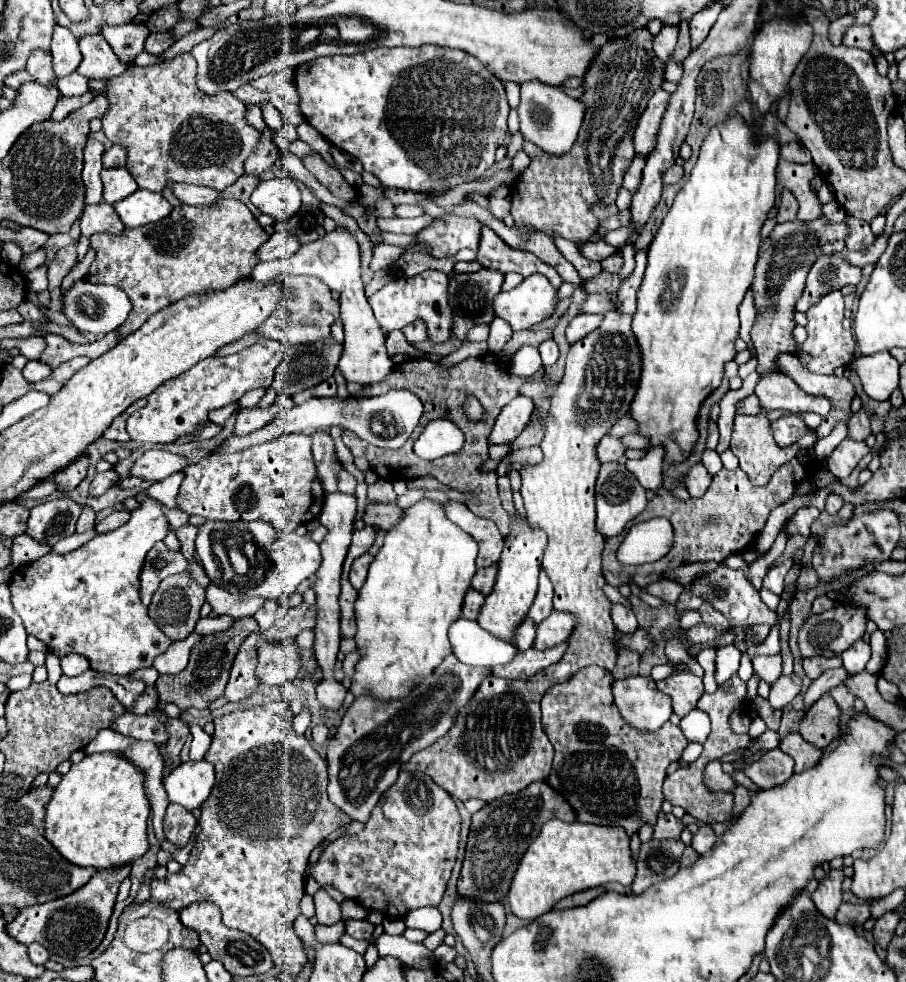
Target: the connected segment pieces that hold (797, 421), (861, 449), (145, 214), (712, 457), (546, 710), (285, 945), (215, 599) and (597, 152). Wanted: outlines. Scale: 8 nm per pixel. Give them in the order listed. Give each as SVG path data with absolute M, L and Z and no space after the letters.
M799 414L783 415L771 422L771 432L775 436L775 444L779 444L781 448L795 444L801 436L805 436L811 430L813 428L809 428Z
M845 438L843 444L839 444L839 448L827 458L829 470L839 478L847 478L867 452L869 448L865 442L855 442L855 440Z
M137 190L113 206L127 228L139 228L159 222L167 218L173 210L173 206L163 198L161 192L149 190Z
M705 450L703 452L703 466L707 468L707 472L711 476L715 476L719 470L721 470L721 458L715 450Z
M587 666L579 670L571 680L555 684L555 688L551 688L543 696L541 700L543 730L555 748L555 760L547 782L569 800L569 804L577 812L579 822L623 826L631 836L643 826L643 822L655 824L655 816L663 804L665 770L671 762L681 758L681 752L687 746L687 738L683 736L681 728L671 722L663 724L653 734L635 732L633 728L627 728L613 702L611 694L613 682L615 678L607 670L599 666Z
M267 702L267 704L261 704L261 706L255 706L255 708L247 708L247 710L235 710L235 712L229 712L225 716L219 716L213 720L215 724L215 732L211 736L211 746L205 754L205 760L207 762L213 762L215 766L215 778L217 778L217 784L215 788L211 790L209 798L203 802L203 806L199 808L199 834L195 836L195 844L191 848L191 854L189 854L189 860L187 864L177 872L177 874L169 874L165 880L153 880L151 882L151 898L155 902L161 902L161 904L167 904L169 908L173 910L183 910L195 902L213 902L221 914L223 914L223 924L229 926L229 928L235 928L235 930L241 930L241 932L247 932L251 934L255 940L259 940L273 956L275 960L275 966L303 966L307 962L307 956L303 952L303 946L301 946L301 940L297 938L295 930L293 930L293 922L295 918L301 914L299 910L299 902L305 894L305 868L307 868L307 858L311 854L311 850L315 846L319 846L331 832L335 832L337 828L345 826L351 822L351 818L341 810L337 808L335 804L329 802L327 798L327 762L325 758L319 756L319 752L311 746L311 742L305 738L305 736L299 736L295 730L293 730L293 712L289 706L279 706L279 702Z
M209 584L205 588L205 596L207 596L207 602L211 604L215 614L229 614L229 616L237 616L237 618L253 616L263 606L263 600L237 596L237 594L231 594L231 592L215 586L215 584Z
M639 28L625 38L613 38L601 46L595 62L583 78L585 94L581 100L587 104L585 120L579 132L577 142L571 152L565 156L547 156L541 148L535 148L531 142L525 142L523 150L529 154L529 168L517 178L511 186L511 216L515 220L515 228L531 228L553 238L565 238L571 242L587 242L597 230L597 218L591 214L593 204L613 204L621 182L623 172L631 166L635 158L635 150L631 144L631 132L635 132L635 124L639 120L639 112L647 106L647 100L653 96L655 88L661 84L661 64L653 52L653 36L647 28Z

